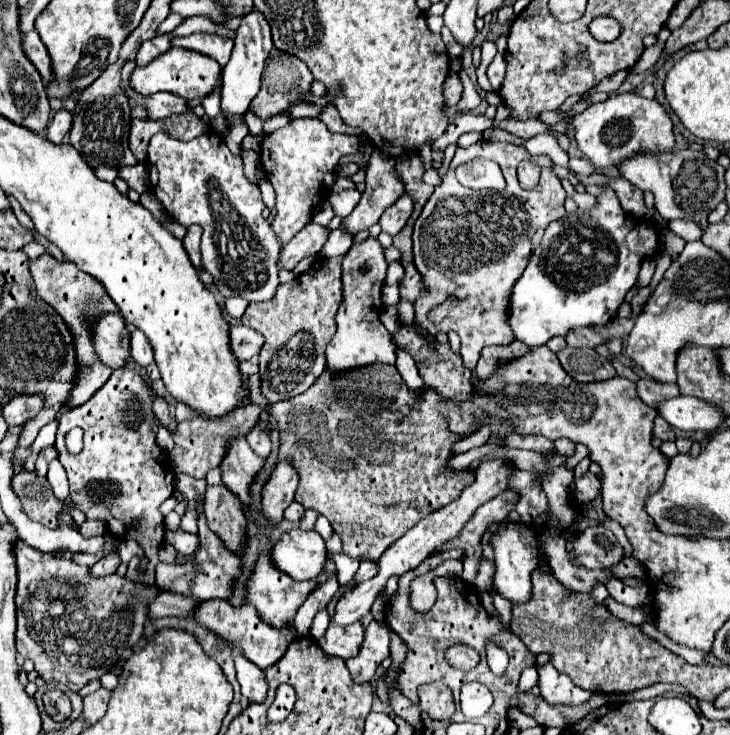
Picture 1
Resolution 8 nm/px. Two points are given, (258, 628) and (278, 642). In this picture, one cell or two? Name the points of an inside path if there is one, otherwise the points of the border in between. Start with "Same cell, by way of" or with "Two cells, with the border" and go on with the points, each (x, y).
Same cell, by way of (268, 635)

